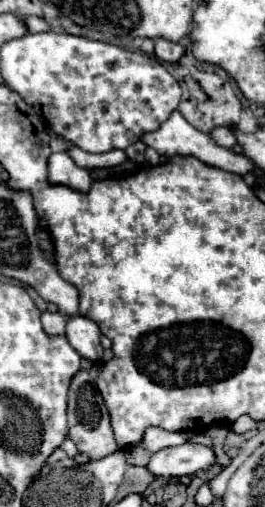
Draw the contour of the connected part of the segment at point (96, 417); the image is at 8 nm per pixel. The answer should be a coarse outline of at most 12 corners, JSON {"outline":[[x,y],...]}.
{"outline":[[96,377],[68,389],[68,439],[90,459],[118,451]]}

